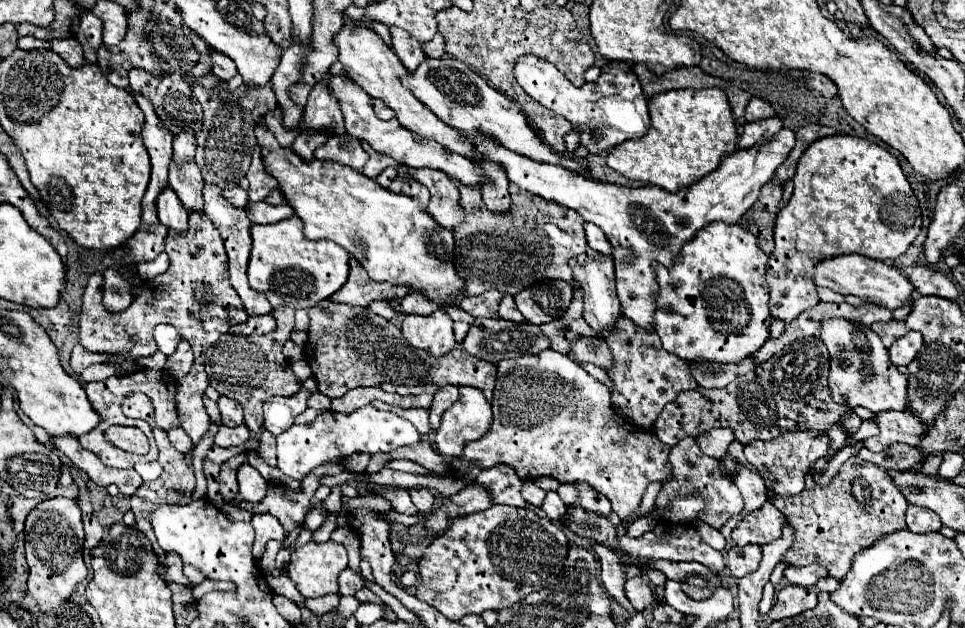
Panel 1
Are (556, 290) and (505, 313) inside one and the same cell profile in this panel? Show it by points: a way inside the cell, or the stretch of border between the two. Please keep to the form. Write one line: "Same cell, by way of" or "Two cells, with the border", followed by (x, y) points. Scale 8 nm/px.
Two cells, with the border (514, 296), (516, 307), (518, 307), (518, 311), (522, 313), (523, 318), (525, 320)

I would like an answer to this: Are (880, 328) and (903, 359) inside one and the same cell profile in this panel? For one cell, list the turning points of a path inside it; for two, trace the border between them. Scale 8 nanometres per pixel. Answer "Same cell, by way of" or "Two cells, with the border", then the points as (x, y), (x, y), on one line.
Two cells, with the border (888, 349), (900, 337), (903, 337), (904, 335), (906, 335), (906, 333), (909, 333), (911, 330)

